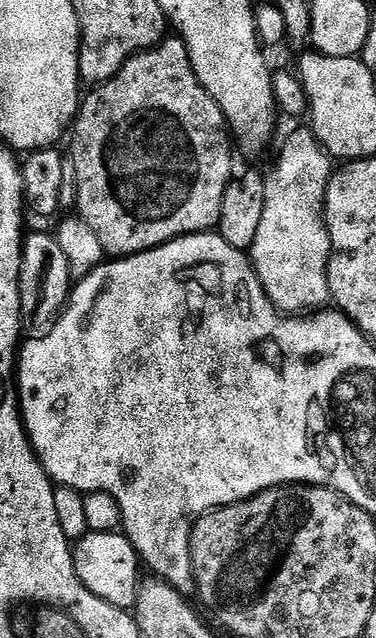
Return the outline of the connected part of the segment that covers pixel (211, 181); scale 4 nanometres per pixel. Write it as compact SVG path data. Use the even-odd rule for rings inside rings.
M178 37L164 38L163 42L158 47L151 48L150 51L140 51L139 54L134 55L126 65L123 66L116 73L116 75L108 81L108 83L100 83L94 89L82 96L79 104L79 113L75 116L75 122L73 124L73 135L75 131L75 144L71 147L71 155L69 151L69 162L75 166L76 169L76 187L77 197L79 198L77 206L78 218L83 219L89 225L89 229L93 229L93 233L97 233L97 241L101 241L104 252L111 257L126 257L129 255L136 255L142 251L152 251L155 247L161 246L163 243L167 243L171 239L180 239L183 235L197 235L200 233L207 233L212 230L219 222L219 214L221 213L221 205L223 204L223 198L225 197L225 189L231 183L233 178L233 172L231 172L231 143L233 147L233 139L229 134L229 128L227 126L227 119L221 113L221 109L217 105L217 101L213 101L213 97L209 97L207 90L201 85L201 81L197 81L197 73L193 69L191 64L191 58L187 52L187 46L184 45L183 40Z

